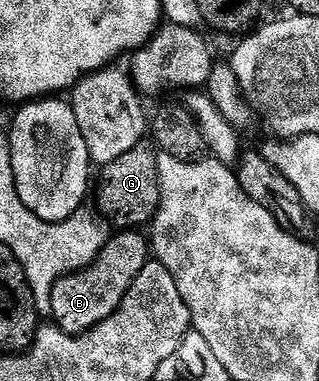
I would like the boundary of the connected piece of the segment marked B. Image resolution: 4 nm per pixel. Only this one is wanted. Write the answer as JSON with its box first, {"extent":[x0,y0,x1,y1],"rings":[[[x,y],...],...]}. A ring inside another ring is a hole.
{"extent":[49,232,149,334],"rings":[[[119,232],[108,237],[107,243],[101,248],[101,252],[83,270],[75,274],[67,274],[64,278],[55,281],[55,287],[51,290],[51,304],[49,314],[52,314],[54,325],[66,334],[84,334],[86,330],[92,330],[101,320],[113,316],[125,300],[125,292],[137,280],[141,268],[149,260],[149,242],[139,232]]]}

